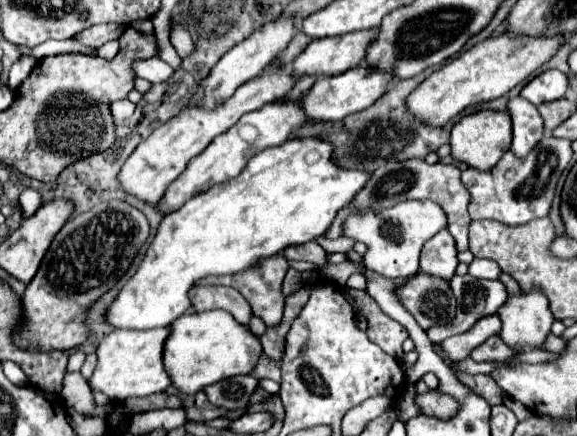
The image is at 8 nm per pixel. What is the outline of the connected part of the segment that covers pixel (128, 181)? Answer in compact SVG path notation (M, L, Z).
M268 66L268 70L262 76L258 76L252 82L246 82L244 86L240 86L236 90L236 94L232 94L216 110L210 110L210 112L202 110L202 108L186 108L186 110L182 110L178 116L174 116L166 124L158 126L128 156L128 160L122 164L122 168L118 172L120 190L130 194L130 196L136 196L138 200L142 200L146 204L158 202L162 198L166 186L186 168L190 158L198 156L218 134L230 130L240 120L242 114L254 112L254 110L262 108L264 104L280 100L294 86L294 82L296 82L296 78L292 78L284 70Z

